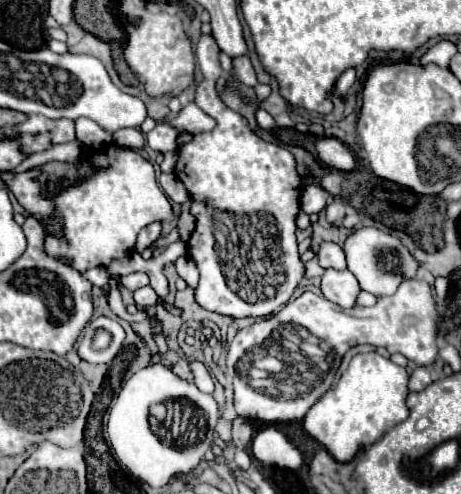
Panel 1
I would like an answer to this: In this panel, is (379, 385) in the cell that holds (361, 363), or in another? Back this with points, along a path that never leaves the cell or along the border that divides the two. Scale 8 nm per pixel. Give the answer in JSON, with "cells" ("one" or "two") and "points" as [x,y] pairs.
{"cells":"one","points":[[364,375]]}

